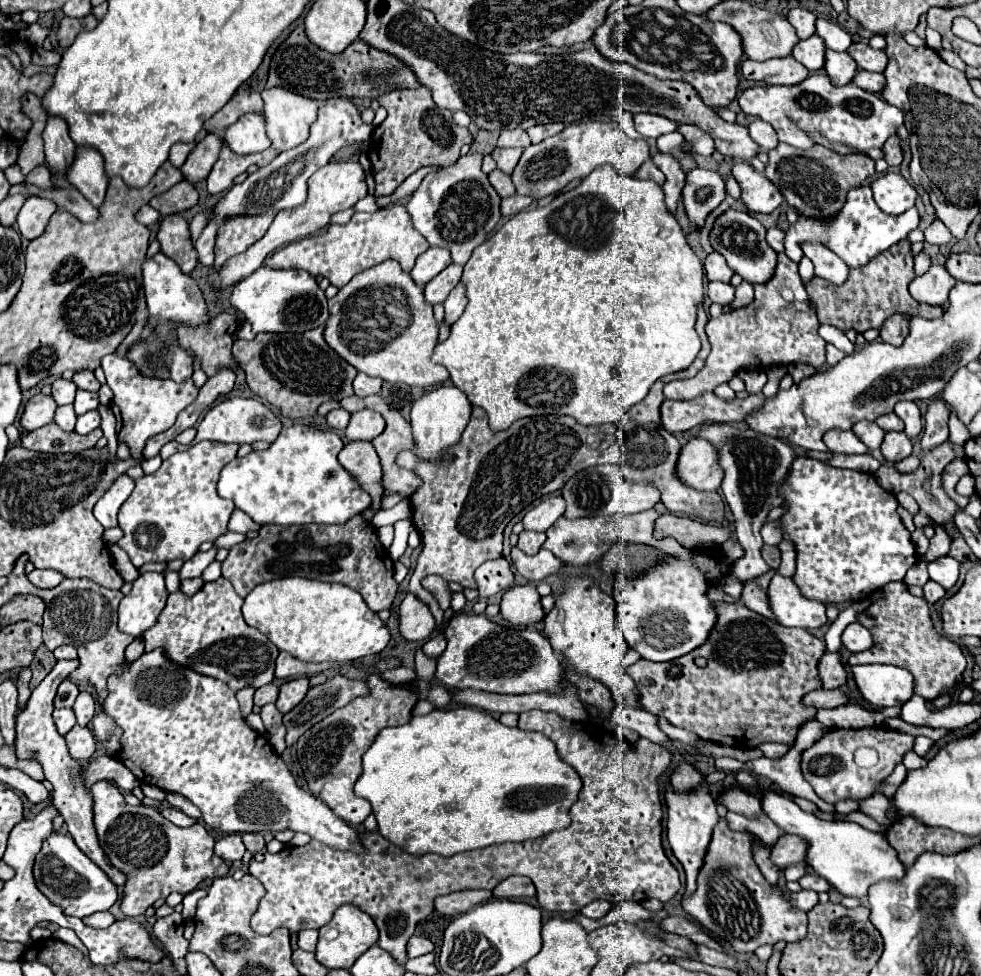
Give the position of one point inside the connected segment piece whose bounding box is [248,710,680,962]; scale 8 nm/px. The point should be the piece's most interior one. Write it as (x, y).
(612, 850)

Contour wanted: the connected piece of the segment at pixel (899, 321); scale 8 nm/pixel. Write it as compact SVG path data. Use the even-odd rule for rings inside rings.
M890 316L880 328L880 338L892 346L902 346L908 336L908 324L910 316Z

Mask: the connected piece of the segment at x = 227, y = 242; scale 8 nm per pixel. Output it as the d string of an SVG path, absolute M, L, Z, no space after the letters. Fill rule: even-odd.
M268 214L268 216L236 216L234 220L226 220L226 224L222 224L222 230L218 232L214 268L220 268L228 258L244 252L254 242L258 242L266 234L272 218L274 216Z

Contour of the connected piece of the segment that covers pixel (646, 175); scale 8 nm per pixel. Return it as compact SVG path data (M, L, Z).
M650 158L650 160L646 160L634 176L636 176L636 178L640 178L640 180L654 180L654 182L656 182L656 184L660 184L660 186L662 186L662 184L664 184L664 180L666 180L666 178L664 178L664 174L662 174L662 172L656 168L656 164L652 162L652 158Z

